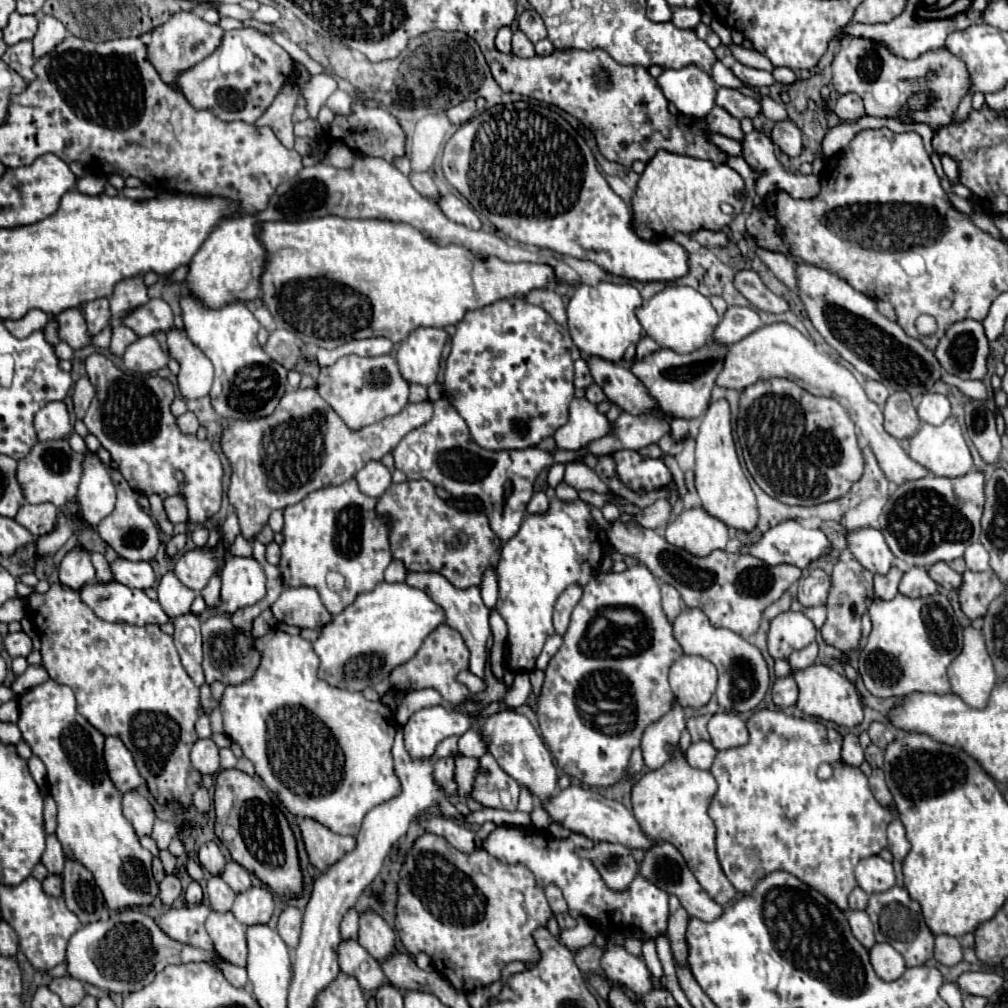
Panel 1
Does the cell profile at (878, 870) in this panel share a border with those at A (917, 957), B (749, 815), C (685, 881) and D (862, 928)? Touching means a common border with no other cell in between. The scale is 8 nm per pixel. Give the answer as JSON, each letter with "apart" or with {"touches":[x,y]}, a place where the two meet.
{"A":{"touches":[883,891]},"B":{"touches":[857,864]},"C":"apart","D":"apart"}

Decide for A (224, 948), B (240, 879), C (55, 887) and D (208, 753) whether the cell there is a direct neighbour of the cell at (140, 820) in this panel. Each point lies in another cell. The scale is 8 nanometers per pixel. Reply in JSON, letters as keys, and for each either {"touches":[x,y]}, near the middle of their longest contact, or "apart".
{"A":"apart","B":"apart","C":"apart","D":"apart"}

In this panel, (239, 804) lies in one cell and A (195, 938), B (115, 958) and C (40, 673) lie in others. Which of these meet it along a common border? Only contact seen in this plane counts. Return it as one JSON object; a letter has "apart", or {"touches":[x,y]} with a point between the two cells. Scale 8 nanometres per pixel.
{"A":"apart","B":"apart","C":"apart"}

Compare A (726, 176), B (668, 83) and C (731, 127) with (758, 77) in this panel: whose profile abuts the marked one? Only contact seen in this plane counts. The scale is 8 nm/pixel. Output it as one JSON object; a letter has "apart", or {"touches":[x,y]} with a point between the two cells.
{"A":"apart","B":"apart","C":"apart"}

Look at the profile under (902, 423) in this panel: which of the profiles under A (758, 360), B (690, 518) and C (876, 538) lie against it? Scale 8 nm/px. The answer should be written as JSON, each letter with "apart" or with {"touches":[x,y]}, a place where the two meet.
{"A":{"touches":[886,430]},"B":"apart","C":"apart"}

